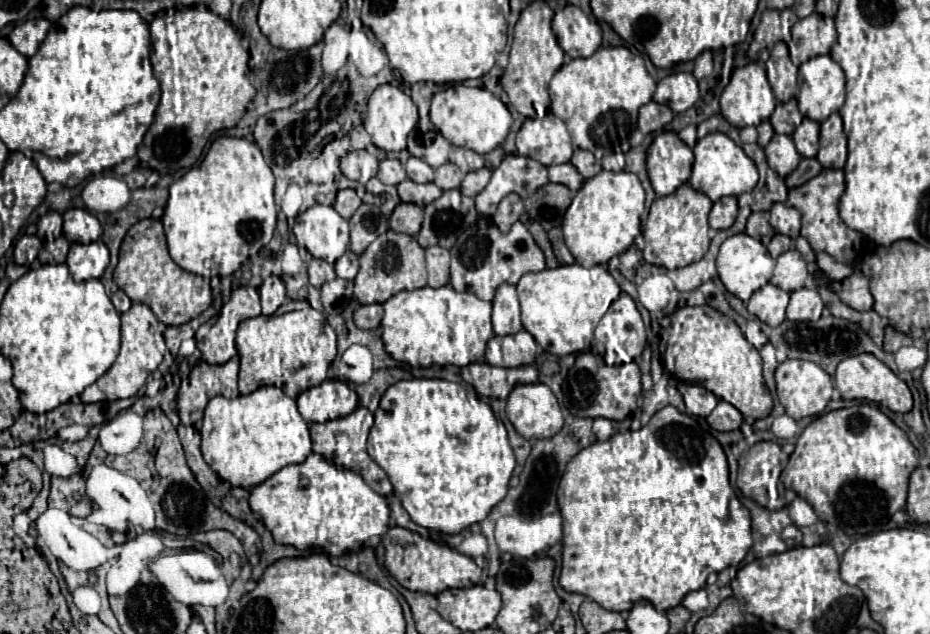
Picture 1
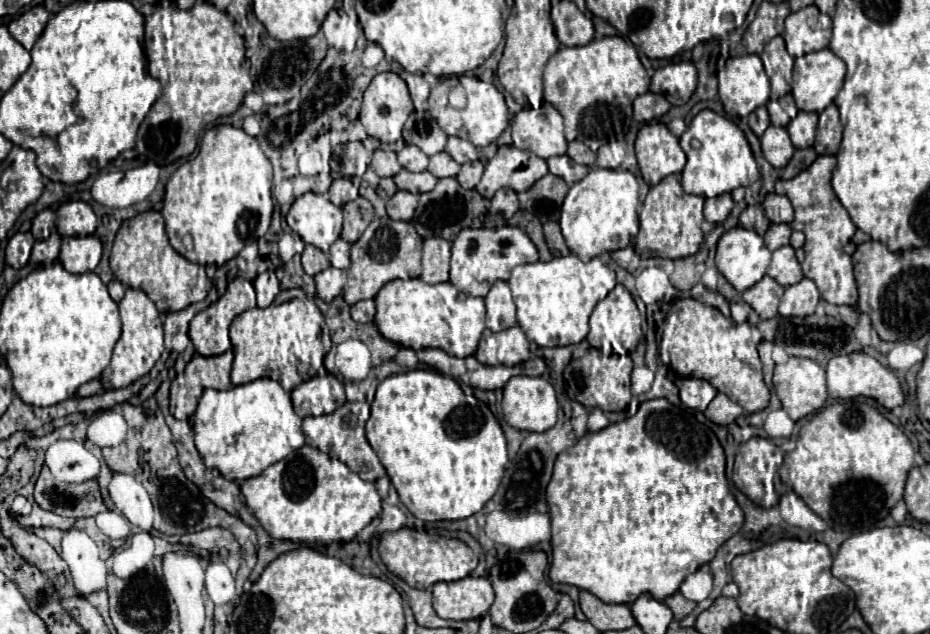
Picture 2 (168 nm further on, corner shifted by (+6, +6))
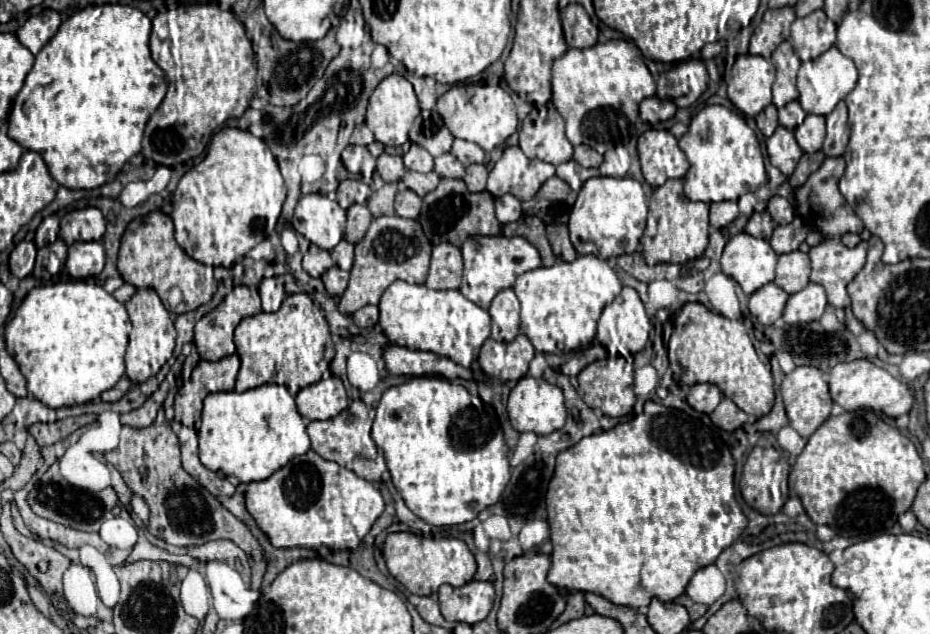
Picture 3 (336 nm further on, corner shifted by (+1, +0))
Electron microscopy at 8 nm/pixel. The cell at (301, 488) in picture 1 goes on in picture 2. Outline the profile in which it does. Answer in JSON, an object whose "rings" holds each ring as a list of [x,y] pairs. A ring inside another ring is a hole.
{"rings":[[[302,446],[300,450],[288,454],[284,460],[268,466],[260,476],[248,478],[242,484],[242,494],[246,506],[258,518],[262,528],[280,540],[304,542],[304,544],[330,544],[330,542],[350,542],[364,526],[368,526],[382,510],[382,500],[372,482],[362,480],[342,462],[332,462],[332,458],[318,448]]]}

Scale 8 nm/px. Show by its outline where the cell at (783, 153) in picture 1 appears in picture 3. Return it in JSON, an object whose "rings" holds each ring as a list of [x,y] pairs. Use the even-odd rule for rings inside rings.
{"rings":[[[779,126],[773,132],[773,136],[767,140],[767,154],[769,154],[769,162],[775,168],[779,168],[785,176],[791,176],[803,150],[799,148],[793,132]]]}

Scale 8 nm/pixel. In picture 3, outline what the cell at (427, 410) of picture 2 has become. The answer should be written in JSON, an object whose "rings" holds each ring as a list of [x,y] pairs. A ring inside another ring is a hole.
{"rings":[[[417,376],[417,378],[411,378],[411,380],[403,382],[403,384],[399,384],[399,386],[387,388],[387,390],[383,392],[383,396],[381,396],[379,406],[377,406],[377,414],[375,414],[375,420],[373,420],[371,438],[373,438],[373,442],[377,444],[377,448],[383,452],[385,462],[387,462],[387,468],[389,468],[389,472],[391,472],[391,480],[393,480],[397,492],[401,494],[401,498],[405,500],[407,508],[409,508],[415,516],[419,516],[423,522],[433,524],[433,526],[453,526],[453,524],[463,524],[463,522],[469,522],[469,520],[477,518],[477,514],[479,514],[481,510],[485,510],[487,506],[493,506],[493,504],[501,498],[501,494],[503,494],[503,490],[505,490],[505,486],[507,486],[507,482],[509,482],[509,476],[511,476],[511,468],[509,468],[509,448],[507,448],[507,444],[505,444],[505,440],[503,440],[503,430],[501,430],[501,424],[499,424],[499,420],[497,420],[495,410],[493,410],[491,406],[484,404],[478,396],[469,394],[469,392],[465,390],[465,386],[453,384],[453,382],[449,382],[449,380],[445,378]]]}

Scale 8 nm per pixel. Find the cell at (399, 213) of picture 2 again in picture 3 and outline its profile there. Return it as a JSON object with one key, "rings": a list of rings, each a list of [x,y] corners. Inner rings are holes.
{"rings":[[[401,190],[395,196],[395,214],[397,216],[415,220],[419,212],[421,212],[421,198],[417,194],[413,194],[411,190]]]}

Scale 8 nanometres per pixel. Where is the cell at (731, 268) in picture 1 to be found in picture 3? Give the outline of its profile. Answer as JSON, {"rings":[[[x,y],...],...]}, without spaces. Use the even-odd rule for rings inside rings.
{"rings":[[[745,232],[733,236],[721,256],[723,274],[731,276],[749,296],[775,279],[777,254],[763,238],[753,238]]]}

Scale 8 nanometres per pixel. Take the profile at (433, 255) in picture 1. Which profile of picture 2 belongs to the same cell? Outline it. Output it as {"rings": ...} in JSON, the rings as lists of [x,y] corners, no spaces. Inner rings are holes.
{"rings":[[[440,236],[424,240],[424,254],[422,254],[422,280],[426,284],[440,284],[448,282],[450,270],[450,242]]]}

